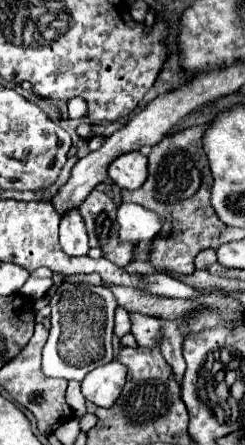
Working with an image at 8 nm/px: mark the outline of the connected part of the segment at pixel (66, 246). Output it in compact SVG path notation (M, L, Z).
M78 210L68 212L60 220L60 248L68 256L86 256L88 254L88 236Z

